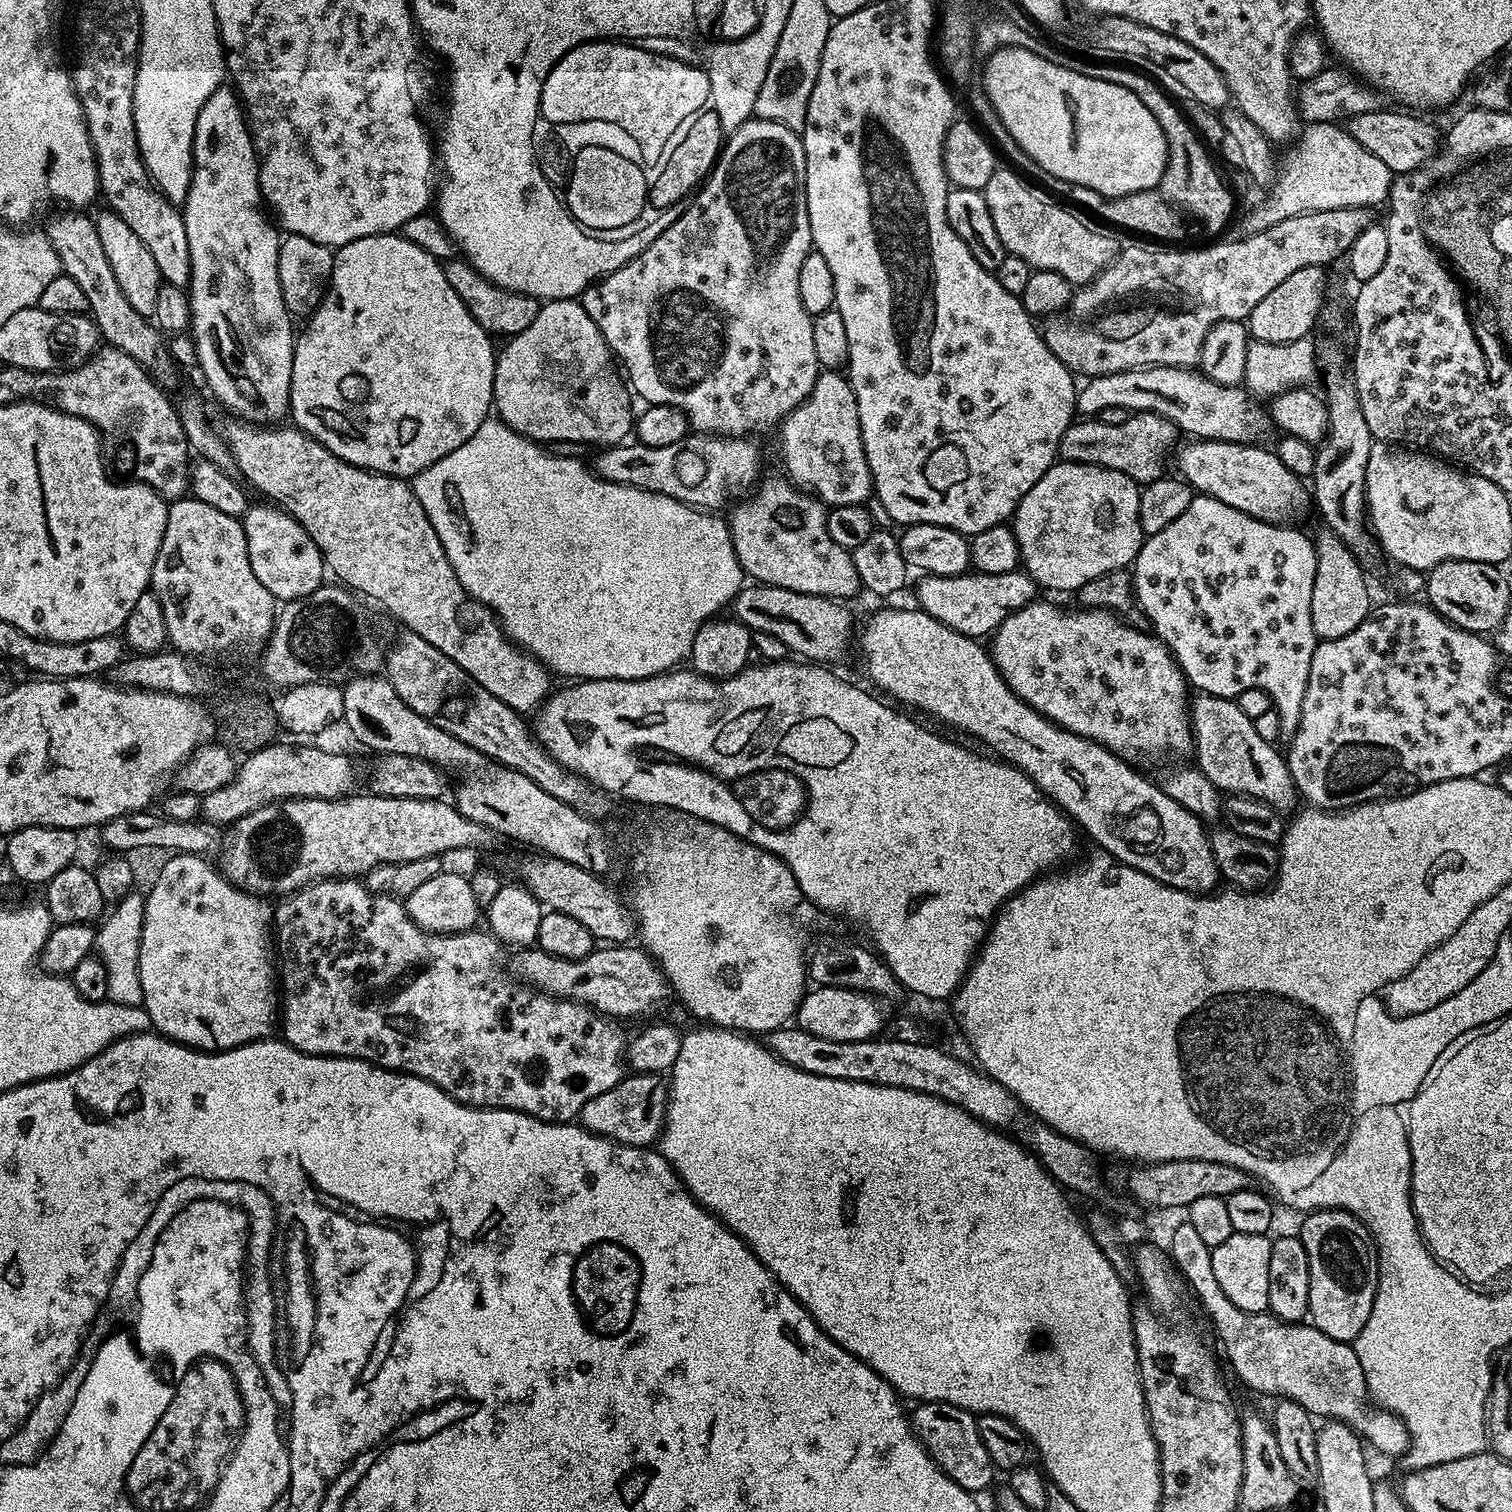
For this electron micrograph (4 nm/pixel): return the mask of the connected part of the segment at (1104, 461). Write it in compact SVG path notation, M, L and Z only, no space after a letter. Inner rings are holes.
M1153 412L1131 413L1119 426L1109 426L1099 418L1080 418L1068 427L1066 434L1062 434L1058 456L1066 464L1089 464L1118 470L1143 486L1162 474L1160 455L1171 453L1177 447L1176 436L1176 425Z

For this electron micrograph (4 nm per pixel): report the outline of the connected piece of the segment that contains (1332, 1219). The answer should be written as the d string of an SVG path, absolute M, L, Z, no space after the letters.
M1323 1208L1309 1212L1298 1229L1302 1246L1306 1246L1306 1258L1310 1262L1310 1294L1308 1295L1308 1316L1311 1323L1322 1334L1335 1340L1355 1341L1370 1318L1370 1306L1374 1306L1374 1294L1378 1286L1378 1262L1376 1244L1357 1216L1343 1212L1341 1208Z

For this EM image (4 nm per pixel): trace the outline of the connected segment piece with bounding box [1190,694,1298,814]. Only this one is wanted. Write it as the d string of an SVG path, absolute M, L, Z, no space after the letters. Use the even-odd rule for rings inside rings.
M1193 695L1190 700L1190 719L1196 756L1194 764L1221 793L1260 800L1281 814L1291 813L1297 807L1298 793L1285 753L1281 749L1279 752L1276 744L1266 742L1258 735L1258 730L1254 730L1254 722L1246 718L1242 710L1238 710L1235 699Z

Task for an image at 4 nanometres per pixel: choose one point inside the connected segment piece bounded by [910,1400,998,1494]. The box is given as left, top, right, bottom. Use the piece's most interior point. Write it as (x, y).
(950, 1434)

